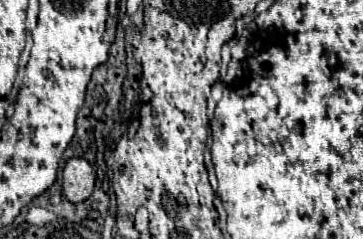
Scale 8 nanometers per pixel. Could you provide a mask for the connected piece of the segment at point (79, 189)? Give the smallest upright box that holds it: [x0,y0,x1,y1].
[64,158,94,204]

